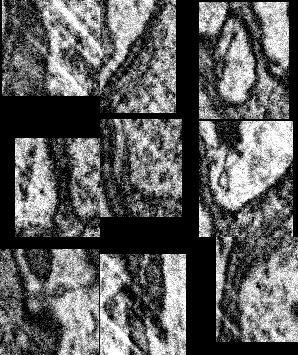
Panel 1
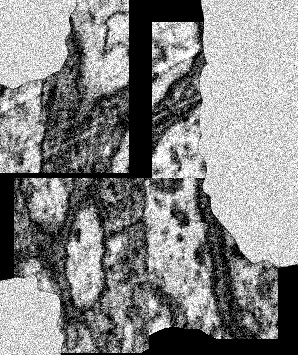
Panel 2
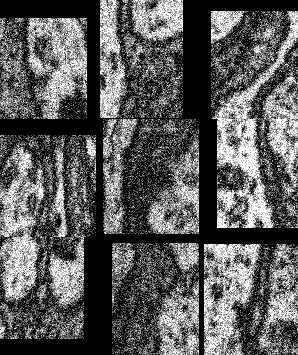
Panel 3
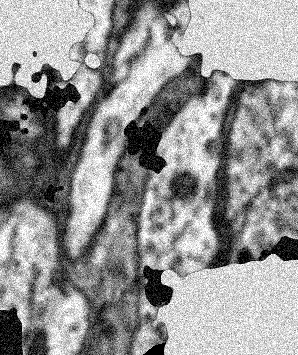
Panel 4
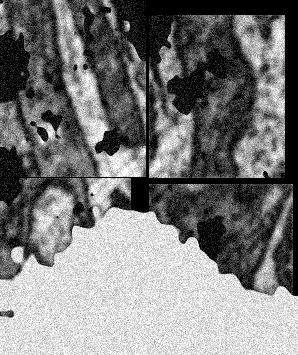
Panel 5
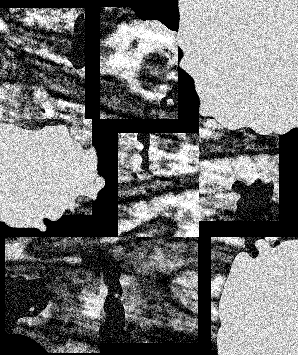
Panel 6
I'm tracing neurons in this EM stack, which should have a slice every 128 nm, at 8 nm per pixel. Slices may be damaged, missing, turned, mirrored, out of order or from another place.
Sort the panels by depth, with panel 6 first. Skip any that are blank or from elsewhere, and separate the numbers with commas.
6, 5, 3, 1, 2, 4

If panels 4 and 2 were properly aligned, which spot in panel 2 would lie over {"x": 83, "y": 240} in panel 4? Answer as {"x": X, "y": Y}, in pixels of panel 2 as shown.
{"x": 85, "y": 264}

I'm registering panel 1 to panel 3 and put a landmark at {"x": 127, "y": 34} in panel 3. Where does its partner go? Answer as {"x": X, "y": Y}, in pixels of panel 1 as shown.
{"x": 219, "y": 183}

